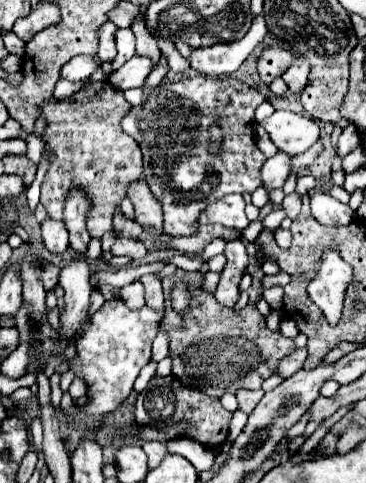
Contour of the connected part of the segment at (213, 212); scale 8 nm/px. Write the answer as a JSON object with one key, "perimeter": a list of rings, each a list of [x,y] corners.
{"perimeter":[[[225,195],[219,201],[211,203],[203,209],[203,213],[197,219],[199,225],[207,223],[221,223],[229,229],[243,231],[249,225],[249,219],[243,209],[243,197],[241,195]]]}

